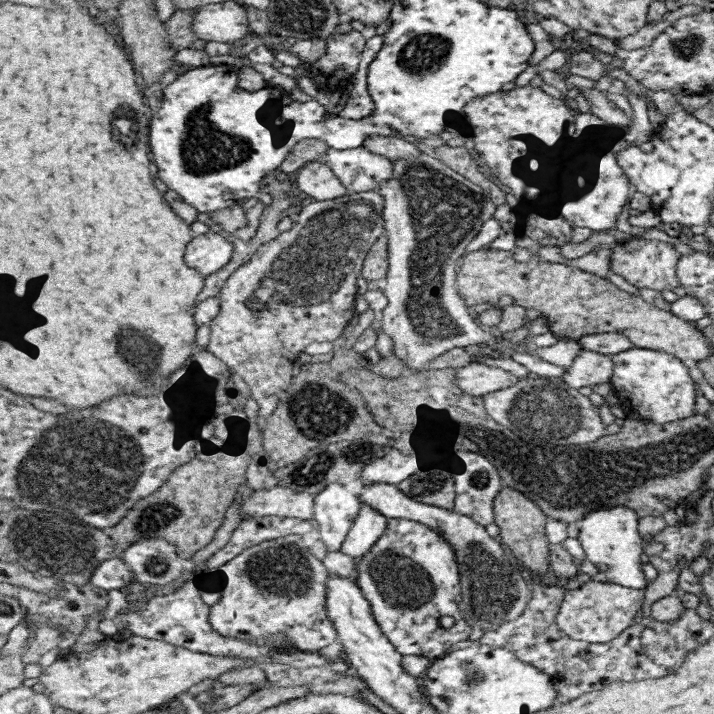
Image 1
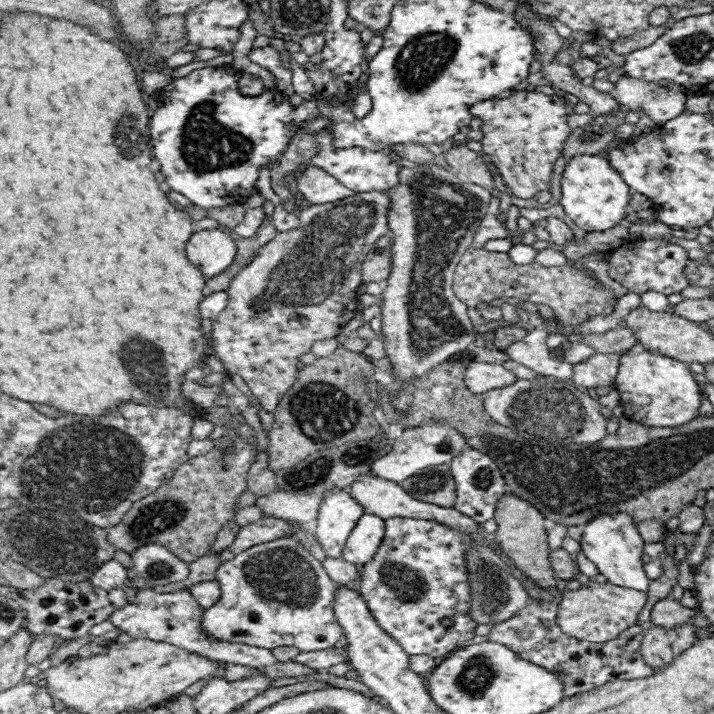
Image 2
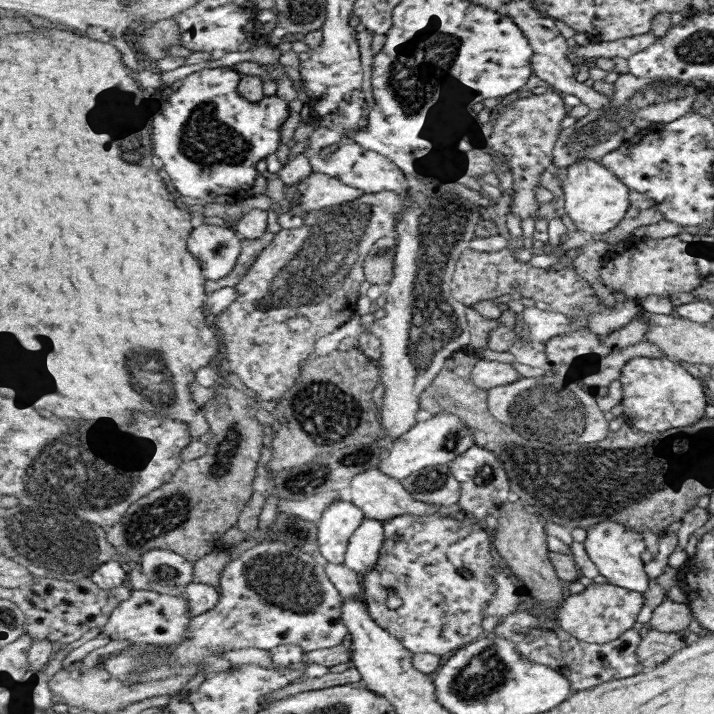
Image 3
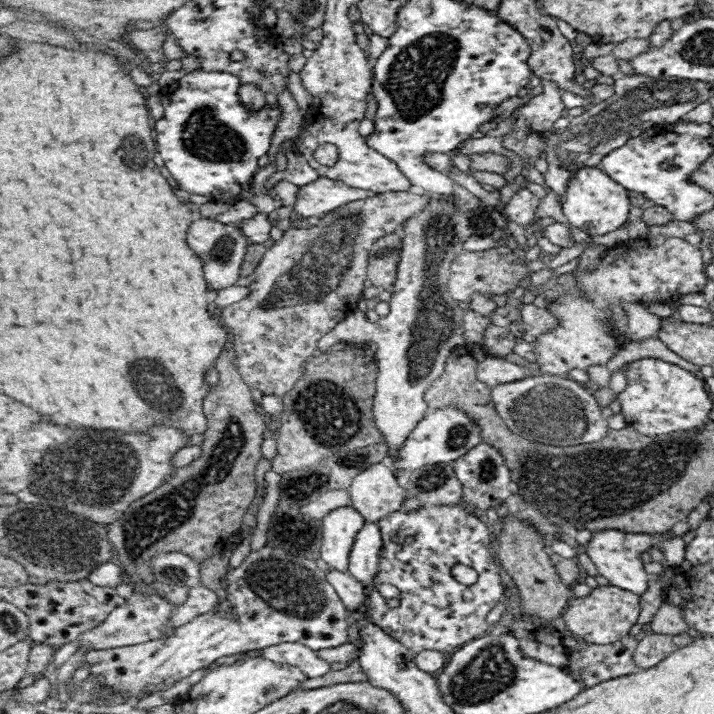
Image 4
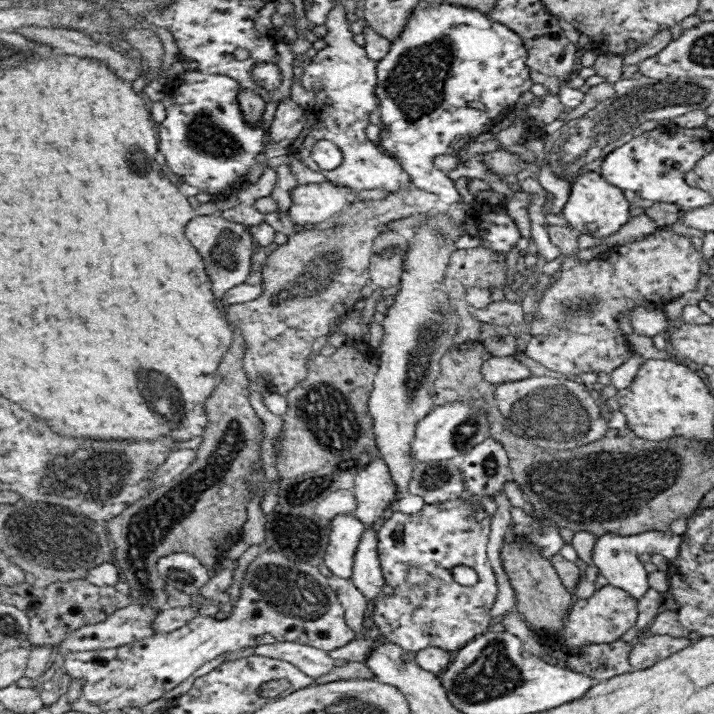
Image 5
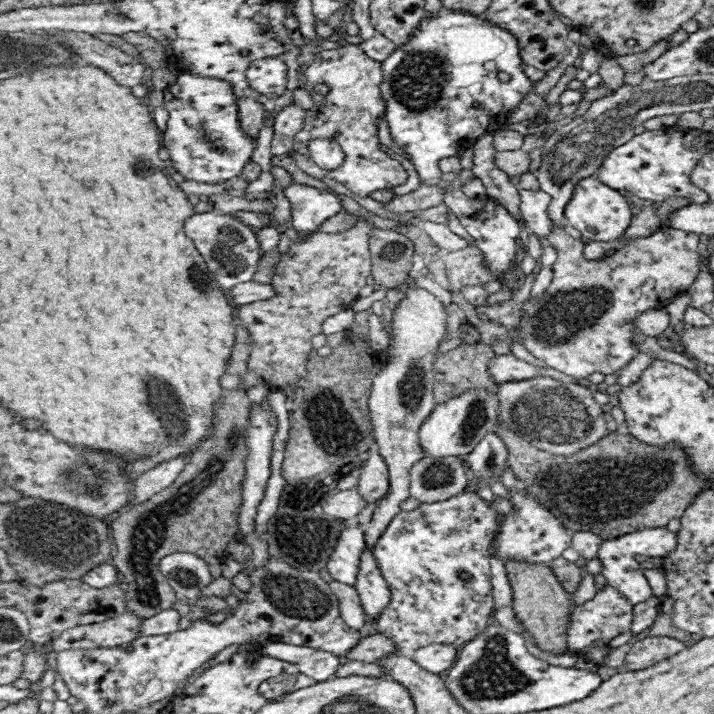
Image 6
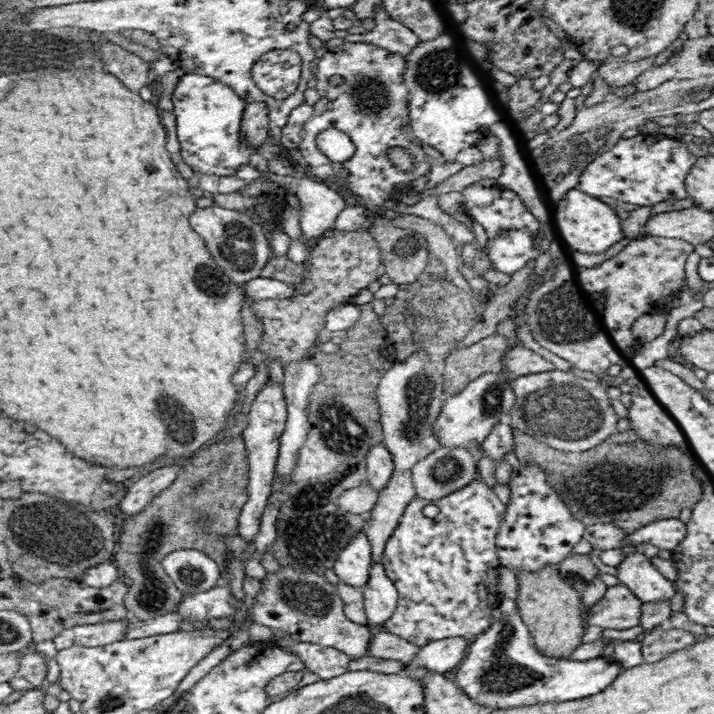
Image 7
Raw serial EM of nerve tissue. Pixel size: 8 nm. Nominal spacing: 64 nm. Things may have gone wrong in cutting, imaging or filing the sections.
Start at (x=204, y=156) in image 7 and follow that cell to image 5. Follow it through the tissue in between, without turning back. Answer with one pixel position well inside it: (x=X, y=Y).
(x=209, y=146)

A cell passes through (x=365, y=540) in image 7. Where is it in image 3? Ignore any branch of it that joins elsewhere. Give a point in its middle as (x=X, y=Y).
(x=342, y=520)

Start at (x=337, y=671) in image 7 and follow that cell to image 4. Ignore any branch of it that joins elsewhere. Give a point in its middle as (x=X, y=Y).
(x=298, y=655)

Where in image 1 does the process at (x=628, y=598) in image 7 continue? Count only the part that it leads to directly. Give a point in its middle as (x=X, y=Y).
(x=599, y=612)

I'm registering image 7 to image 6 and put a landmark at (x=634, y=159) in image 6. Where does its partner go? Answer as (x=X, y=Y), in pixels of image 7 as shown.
(x=622, y=166)

